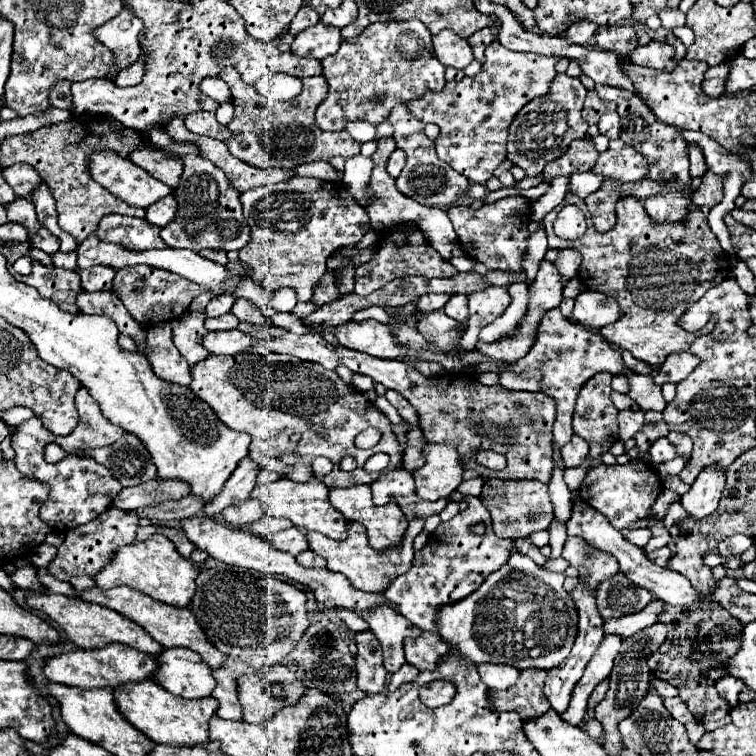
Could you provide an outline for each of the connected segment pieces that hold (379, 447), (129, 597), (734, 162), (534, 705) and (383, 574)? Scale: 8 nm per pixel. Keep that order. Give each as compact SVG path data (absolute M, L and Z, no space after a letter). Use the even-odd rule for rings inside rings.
M237 353L237 355L209 355L209 359L203 359L203 361L201 361L201 363L197 363L197 367L193 367L193 393L195 393L195 395L197 395L197 397L199 397L199 399L203 399L203 401L207 401L207 403L209 403L209 405L211 405L211 407L213 407L213 409L215 409L215 411L217 411L217 417L219 417L219 419L221 419L221 421L223 421L223 423L225 423L225 425L227 425L227 427L231 427L231 429L233 429L233 431L245 431L245 433L249 433L249 435L250 435L250 437L251 437L251 443L250 443L250 445L249 445L249 448L248 448L248 455L249 455L249 457L251 457L251 459L253 459L253 461L255 461L255 463L257 463L257 465L259 465L259 467L261 467L261 469L271 469L271 471L277 471L277 473L279 473L279 475L289 475L289 473L293 473L293 469L295 469L295 467L289 467L289 465L285 465L285 463L283 463L283 461L281 461L281 459L279 459L279 457L281 457L281 453L285 453L285 451L293 451L293 453L299 453L299 457L301 457L301 459L303 459L303 461L305 461L305 459L315 459L315 457L319 457L319 455L323 455L323 457L327 457L327 459L331 459L331 463L333 463L333 471L331 471L331 473L329 473L329 475L327 475L327 485L329 485L329 487L353 487L353 485L357 485L357 483L367 483L367 485L371 485L371 483L373 483L373 481L375 481L375 479L377 479L377 477L379 477L379 475L381 475L381 473L365 473L365 471L363 471L363 465L365 465L365 461L367 461L367 459L369 459L369 457L371 457L371 455L375 455L375 453L387 453L387 455L389 455L389 457L391 457L391 461L389 461L389 465L387 465L387 471L391 471L391 469L395 469L395 467L399 467L399 461L401 461L401 453L399 453L399 441L397 441L397 437L395 437L395 435L393 435L393 433L391 433L391 423L389 423L389 419L387 419L387 417L385 417L385 415L383 415L383 413L381 413L381 411L379 411L379 409L377 409L377 407L375 407L375 405L373 405L373 401L369 401L369 399L367 399L367 397L365 397L365 395L363 395L363 393L361 393L361 391L357 391L357 389L355 389L355 387L351 387L351 385L349 385L349 383L345 383L345 381L343 381L343 379L341 379L341 377L339 377L339 375L337 375L337 373L335 373L335 371L329 371L329 369L325 369L325 367L321 367L321 365L317 365L317 363L309 363L309 361L301 361L301 359L293 359L293 357L289 357L289 355L277 355L277 353L273 353L273 355L251 355L251 353ZM367 427L377 427L377 429L381 429L381 431L383 431L383 435L381 435L381 441L379 441L379 443L377 443L377 445L375 445L375 447L373 447L373 449L357 449L357 447L355 447L355 443L353 443L353 439L355 439L355 435L357 435L357 433L361 433L361 431L363 431L363 429L367 429ZM293 433L301 433L301 435L303 435L303 439L301 439L301 441L299 441L299 443L291 443L291 441L289 441L289 437L291 437L291 435L293 435ZM319 437L321 437L321 439L323 439L323 451L321 451L321 449L319 449L319 451L317 451L317 449L315 449L315 447L313 447L313 445L315 445L315 441L317 441L317 439L319 439ZM345 455L353 455L353 457L355 457L355 459L357 459L357 469L355 469L355 471L351 471L351 473L343 473L343 471L341 471L341 469L339 469L339 459L341 459L341 457L345 457Z
M93 587L89 591L79 591L79 595L85 601L105 605L113 611L119 611L127 619L139 623L163 647L185 647L185 649L191 649L191 651L199 653L203 657L203 661L207 665L211 665L213 669L219 669L227 659L215 645L209 643L209 639L205 637L205 633L199 627L199 623L195 619L195 613L191 609L179 609L179 607L169 607L167 603L157 603L155 599L149 599L147 595L141 595L139 591L129 591L129 587L113 587L109 591L101 591L99 587Z
M681 131L683 137L691 143L697 143L699 147L703 147L703 155L707 161L709 171L719 173L723 179L727 179L723 183L725 187L725 197L723 201L709 213L709 225L715 233L715 237L719 239L721 247L727 251L727 255L735 255L733 247L731 247L730 233L723 223L725 213L735 209L735 197L741 193L741 187L745 185L745 181L751 177L751 163L745 157L737 157L737 153L727 151L725 147L721 147L719 143L711 141L707 135L695 133L695 131Z
M537 667L523 669L519 681L504 691L489 690L491 695L490 707L496 711L515 711L523 721L537 719L545 715L551 705L543 695L545 671Z
M415 519L409 522L409 529L407 529L407 535L403 538L403 541L399 547L395 547L395 551L377 551L369 545L369 539L365 535L365 529L361 523L349 523L349 535L345 541L337 543L335 539L329 539L321 533L307 533L307 539L309 539L309 549L315 551L319 557L323 557L327 561L327 569L329 571L337 571L337 573L343 573L351 583L353 587L361 589L361 591L377 591L377 593L383 593L391 581L403 573L409 571L411 567L411 561L415 554L413 548L413 541L417 536L417 533L421 533L424 528L424 520Z

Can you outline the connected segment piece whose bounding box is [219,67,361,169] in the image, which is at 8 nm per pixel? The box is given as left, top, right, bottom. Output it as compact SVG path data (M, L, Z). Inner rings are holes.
M225 67L219 77L229 85L233 93L235 117L227 125L231 131L231 139L225 141L229 153L253 167L281 167L295 169L303 163L313 161L329 161L331 157L355 157L359 153L361 143L357 143L349 133L329 133L321 131L315 123L315 111L327 95L325 77L309 77L303 79L303 91L293 103L277 103L269 101L257 93L255 87L249 87L241 81L233 67Z

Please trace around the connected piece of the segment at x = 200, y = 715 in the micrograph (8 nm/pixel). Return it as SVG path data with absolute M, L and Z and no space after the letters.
M137 683L129 691L115 691L115 699L123 717L129 719L151 741L171 747L195 747L209 741L209 719L217 711L217 699L181 699L157 683Z

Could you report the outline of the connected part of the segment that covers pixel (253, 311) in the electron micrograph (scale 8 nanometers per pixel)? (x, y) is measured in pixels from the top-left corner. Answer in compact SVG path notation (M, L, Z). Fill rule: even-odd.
M235 299L235 305L231 309L233 315L237 315L239 321L247 321L247 323L253 323L253 325L263 325L263 327L269 327L265 323L265 317L261 315L261 309L257 305L253 305L253 301L247 301L247 299Z

